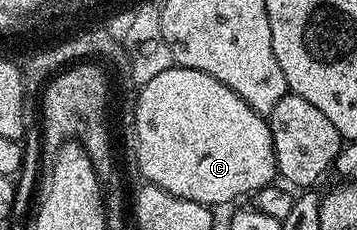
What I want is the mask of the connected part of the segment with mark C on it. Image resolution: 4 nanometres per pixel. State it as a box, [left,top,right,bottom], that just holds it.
[134,66,278,206]

